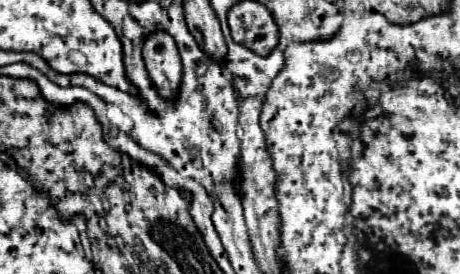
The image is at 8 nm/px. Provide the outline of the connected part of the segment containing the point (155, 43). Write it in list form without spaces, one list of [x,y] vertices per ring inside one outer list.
[[[167,31],[147,35],[143,43],[143,59],[159,95],[165,99],[175,97],[181,81],[181,59],[175,39]]]

